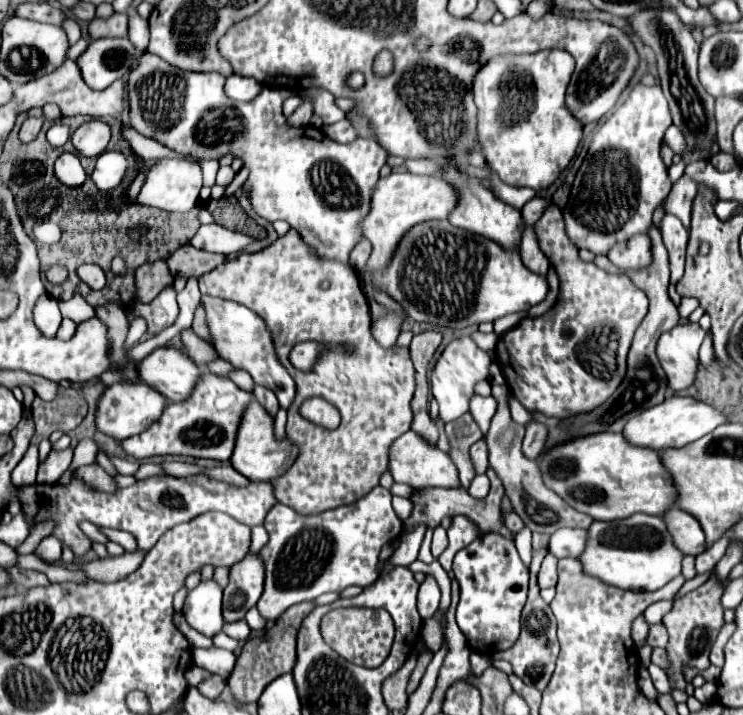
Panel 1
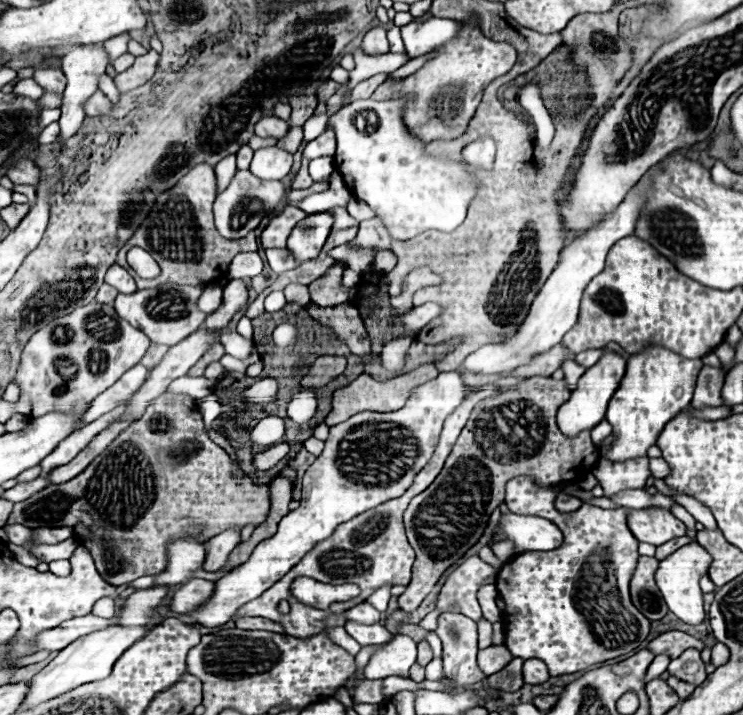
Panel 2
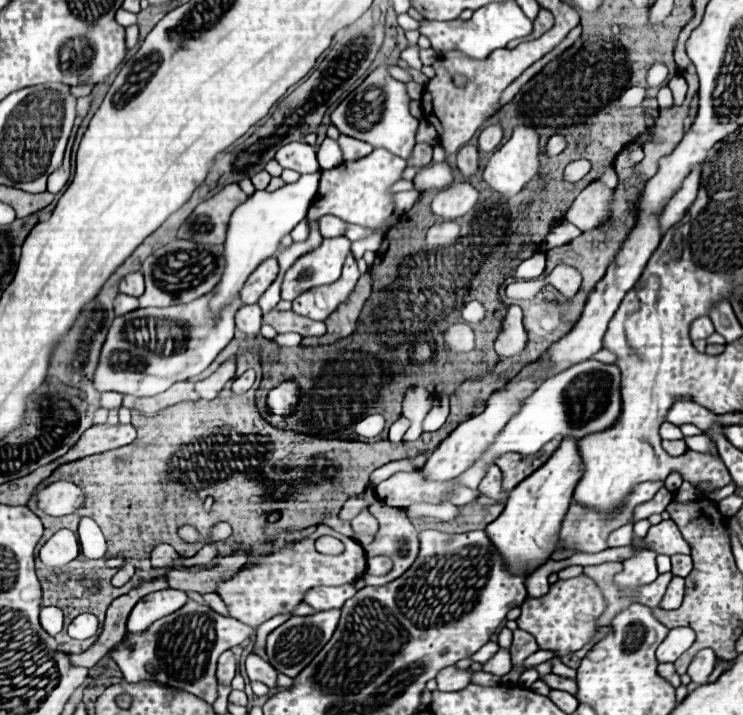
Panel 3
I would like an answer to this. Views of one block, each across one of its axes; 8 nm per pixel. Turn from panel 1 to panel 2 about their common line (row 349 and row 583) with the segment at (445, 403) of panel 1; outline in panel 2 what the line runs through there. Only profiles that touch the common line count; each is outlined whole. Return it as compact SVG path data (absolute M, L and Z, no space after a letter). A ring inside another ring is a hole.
M478 556L468 558L464 564L460 564L448 578L446 584L442 586L440 598L436 602L436 608L448 610L452 604L458 604L460 612L474 622L482 620L482 612L476 600L476 592L480 588L480 582L488 576L496 574L496 570L480 560Z

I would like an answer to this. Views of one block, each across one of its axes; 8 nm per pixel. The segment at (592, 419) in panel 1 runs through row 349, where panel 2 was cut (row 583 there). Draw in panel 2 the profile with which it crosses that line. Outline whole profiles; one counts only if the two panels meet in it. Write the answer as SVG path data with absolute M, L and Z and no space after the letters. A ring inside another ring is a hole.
M640 556L636 572L630 580L632 604L650 620L660 620L668 614L666 602L654 582L654 572L658 570L658 560L650 556Z

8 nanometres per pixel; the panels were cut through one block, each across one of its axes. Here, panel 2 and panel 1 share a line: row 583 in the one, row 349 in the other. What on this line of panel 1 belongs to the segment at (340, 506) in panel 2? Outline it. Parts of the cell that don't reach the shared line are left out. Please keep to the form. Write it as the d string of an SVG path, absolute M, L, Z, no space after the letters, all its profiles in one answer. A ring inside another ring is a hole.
M202 296L202 304L206 308L206 318L208 318L208 324L210 324L210 330L212 330L216 352L224 360L228 360L232 366L248 370L256 384L262 384L262 386L270 388L276 394L280 406L288 408L294 400L296 386L294 386L292 376L286 372L286 368L282 366L282 362L276 356L274 338L270 334L268 324L260 316L254 316L252 310L248 310L246 306L236 304L236 302Z

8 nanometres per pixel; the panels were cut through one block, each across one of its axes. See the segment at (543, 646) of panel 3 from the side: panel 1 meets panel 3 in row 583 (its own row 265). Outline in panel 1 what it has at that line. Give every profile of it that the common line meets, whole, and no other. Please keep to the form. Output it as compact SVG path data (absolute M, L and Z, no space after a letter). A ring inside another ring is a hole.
M550 206L550 208L544 212L544 216L536 222L536 234L538 234L538 242L540 242L542 252L554 262L556 272L558 272L558 276L560 276L560 298L558 298L558 304L556 304L550 312L546 312L544 316L540 316L540 318L524 318L518 326L514 326L512 330L508 330L504 336L500 336L500 340L498 340L498 344L496 344L496 364L500 364L500 368L502 368L502 374L504 374L506 382L508 382L510 394L512 394L528 412L540 412L540 414L544 414L544 416L556 416L556 418L574 416L574 414L578 414L578 412L594 410L596 406L600 406L602 402L606 402L606 400L614 394L614 390L620 386L620 382L622 382L622 378L624 378L624 374L626 374L626 354L628 354L628 350L630 350L632 338L634 338L634 334L636 334L636 330L638 330L638 326L640 326L640 322L642 322L644 316L648 314L648 296L646 296L646 292L640 290L626 274L624 274L624 276L622 276L622 274L608 274L608 272L600 270L598 266L594 266L592 262L582 262L582 260L578 260L578 250L574 248L574 244L570 244L566 232L564 232L562 212L560 212L558 206ZM564 330L572 330L574 334L572 334L570 338L566 338L566 336L564 336Z

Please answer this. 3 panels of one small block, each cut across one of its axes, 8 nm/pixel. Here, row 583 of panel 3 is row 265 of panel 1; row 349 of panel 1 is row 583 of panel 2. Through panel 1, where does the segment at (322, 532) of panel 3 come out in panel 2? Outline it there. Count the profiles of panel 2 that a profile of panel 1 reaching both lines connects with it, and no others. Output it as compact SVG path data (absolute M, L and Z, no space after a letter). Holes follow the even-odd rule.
M476 392L476 394L470 394L466 402L462 402L444 422L444 430L442 430L442 436L440 436L440 444L432 456L432 460L422 468L422 472L414 478L414 484L404 492L404 496L400 498L394 498L394 500L388 500L384 504L380 504L378 508L372 508L368 512L362 512L358 514L354 520L348 520L346 524L340 524L334 534L322 542L318 542L310 552L306 552L306 556L282 578L278 580L278 584L274 584L272 588L268 588L262 596L246 602L242 608L238 608L238 612L232 616L232 620L236 618L242 618L242 616L260 616L260 618L268 618L272 622L278 622L284 626L284 632L290 634L290 636L296 636L296 638L308 638L316 632L320 632L324 628L324 616L326 612L324 610L318 610L318 608L312 608L312 606L306 606L302 602L298 602L292 594L290 594L290 584L298 578L298 576L308 576L308 578L314 578L318 582L326 582L326 584L346 584L346 582L352 582L356 586L360 586L360 594L352 600L346 600L346 602L332 602L330 604L330 612L338 614L338 612L344 612L360 602L364 602L376 588L384 586L384 584L408 584L410 582L410 574L412 574L412 562L414 562L414 550L410 548L408 540L406 540L406 534L404 534L404 524L402 524L402 514L408 506L408 502L418 496L418 492L424 492L432 482L434 478L440 474L448 454L452 452L452 446L460 434L460 430L464 428L472 408L476 406L478 400L482 400L484 394ZM286 600L290 604L290 612L288 614L282 614L278 610L278 604Z

